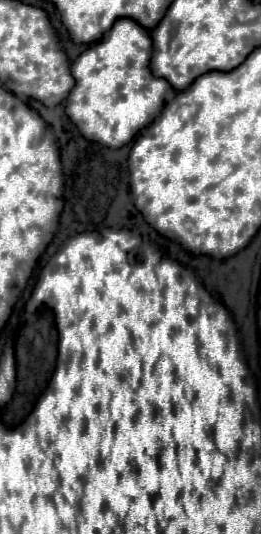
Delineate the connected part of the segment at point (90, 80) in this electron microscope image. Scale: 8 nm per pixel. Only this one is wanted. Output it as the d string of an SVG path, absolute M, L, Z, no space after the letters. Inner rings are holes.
M117 19L117 23L113 23L113 27L101 41L97 41L77 57L77 61L71 67L75 87L67 97L67 115L85 139L97 141L111 149L119 149L127 145L131 139L135 139L135 135L161 113L165 93L171 85L167 79L155 77L151 73L151 49L151 33L145 31L145 27L133 23L133 19Z

